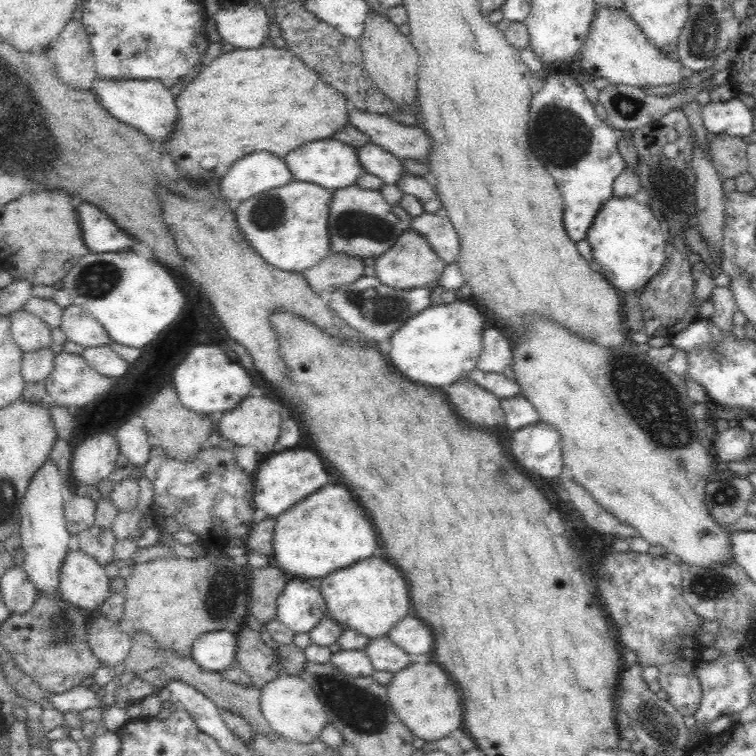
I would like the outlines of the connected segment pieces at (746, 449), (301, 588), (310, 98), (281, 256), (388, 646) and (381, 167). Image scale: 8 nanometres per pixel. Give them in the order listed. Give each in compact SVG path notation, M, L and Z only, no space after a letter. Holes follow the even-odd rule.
M742 427L729 428L716 433L712 442L718 461L729 463L742 460L754 452L752 434Z
M302 580L287 582L276 598L276 618L292 632L310 632L327 615L319 587Z
M267 43L264 46L255 49L236 49L228 52L222 52L212 60L210 64L204 65L200 72L198 72L198 74L194 76L194 78L192 78L192 80L190 80L182 90L180 90L175 99L176 107L178 107L176 130L174 130L166 140L162 140L162 143L166 152L169 152L173 156L176 164L179 164L182 169L185 169L188 172L188 178L190 180L200 182L207 182L211 179L222 178L238 158L242 158L242 156L246 156L246 154L250 154L250 152L268 152L272 153L274 156L283 158L291 150L298 148L301 144L330 138L338 128L342 128L342 126L348 124L348 115L346 115L346 112L351 106L350 102L344 98L342 93L336 91L332 85L324 83L324 81L320 79L320 75L318 75L318 73L312 71L310 67L306 67L306 65L302 63L300 57L296 57L296 55L288 51L286 47L276 48L271 43ZM210 154L212 154L212 156L216 156L216 158L218 158L218 162L214 168L207 170L200 165L200 162L202 162L202 158L204 158L204 156L208 156Z
M292 180L234 206L236 221L251 248L267 263L282 271L302 272L331 254L328 208L334 189Z
M388 635L371 639L363 650L368 655L374 670L395 673L406 668L414 660L404 649L393 643Z
M372 142L358 147L357 157L362 170L382 179L382 184L394 184L406 172L401 159Z

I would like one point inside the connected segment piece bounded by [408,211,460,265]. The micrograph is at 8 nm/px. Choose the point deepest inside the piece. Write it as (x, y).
(439, 232)

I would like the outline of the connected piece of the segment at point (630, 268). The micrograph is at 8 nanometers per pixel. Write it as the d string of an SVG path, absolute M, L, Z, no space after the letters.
M610 196L598 210L592 221L586 240L590 244L594 261L601 265L601 272L620 293L639 294L641 289L667 263L668 260L668 232L664 231L661 222L652 213L650 205L639 204L632 196Z

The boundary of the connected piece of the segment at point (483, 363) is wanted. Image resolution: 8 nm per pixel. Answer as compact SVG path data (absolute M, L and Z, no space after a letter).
M501 328L484 329L481 340L481 354L477 363L478 370L502 373L511 364L512 344Z

